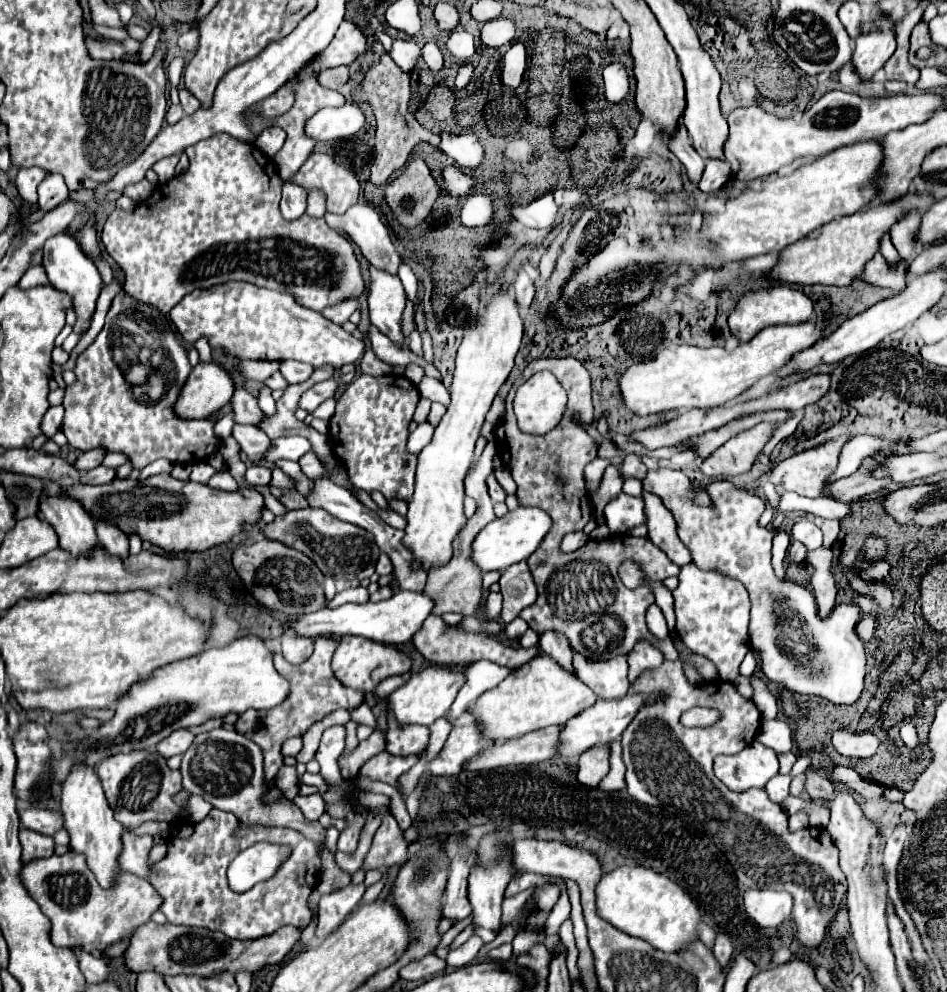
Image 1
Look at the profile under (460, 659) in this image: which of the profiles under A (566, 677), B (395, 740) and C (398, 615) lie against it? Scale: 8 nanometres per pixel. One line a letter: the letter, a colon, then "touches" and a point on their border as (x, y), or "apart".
A: touches (527, 661)
B: apart
C: touches (421, 626)

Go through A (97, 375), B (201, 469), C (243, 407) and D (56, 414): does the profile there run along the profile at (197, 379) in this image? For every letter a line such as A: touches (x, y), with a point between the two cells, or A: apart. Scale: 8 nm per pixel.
A: touches (177, 399)
B: apart
C: touches (233, 395)
D: apart

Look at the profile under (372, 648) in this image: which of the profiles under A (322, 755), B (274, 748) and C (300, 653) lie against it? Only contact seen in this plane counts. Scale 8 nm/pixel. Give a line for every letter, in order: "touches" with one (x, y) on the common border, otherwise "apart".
A: apart
B: touches (337, 677)
C: apart

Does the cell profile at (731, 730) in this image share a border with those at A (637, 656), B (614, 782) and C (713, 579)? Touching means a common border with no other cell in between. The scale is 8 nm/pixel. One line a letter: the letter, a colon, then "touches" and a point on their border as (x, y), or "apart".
A: touches (647, 669)
B: touches (624, 763)
C: touches (725, 680)

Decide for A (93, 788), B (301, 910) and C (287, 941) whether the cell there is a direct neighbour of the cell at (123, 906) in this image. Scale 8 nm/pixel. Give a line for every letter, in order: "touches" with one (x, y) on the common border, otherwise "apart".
A: touches (93, 872)
B: touches (157, 892)
C: touches (137, 927)

